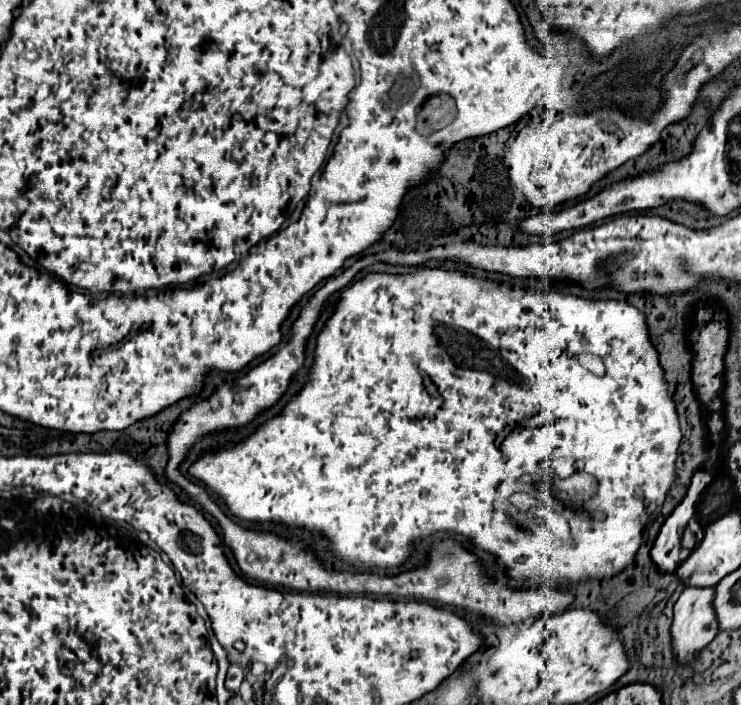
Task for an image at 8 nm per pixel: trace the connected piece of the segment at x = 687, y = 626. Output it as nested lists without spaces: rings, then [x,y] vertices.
[[[685,587],[681,597],[675,603],[675,619],[671,625],[671,633],[673,633],[673,649],[675,649],[675,657],[677,661],[693,661],[693,657],[697,657],[697,653],[709,643],[713,641],[713,637],[719,631],[717,625],[717,617],[715,617],[715,609],[713,609],[713,597],[715,597],[715,587],[707,589],[707,587]]]

